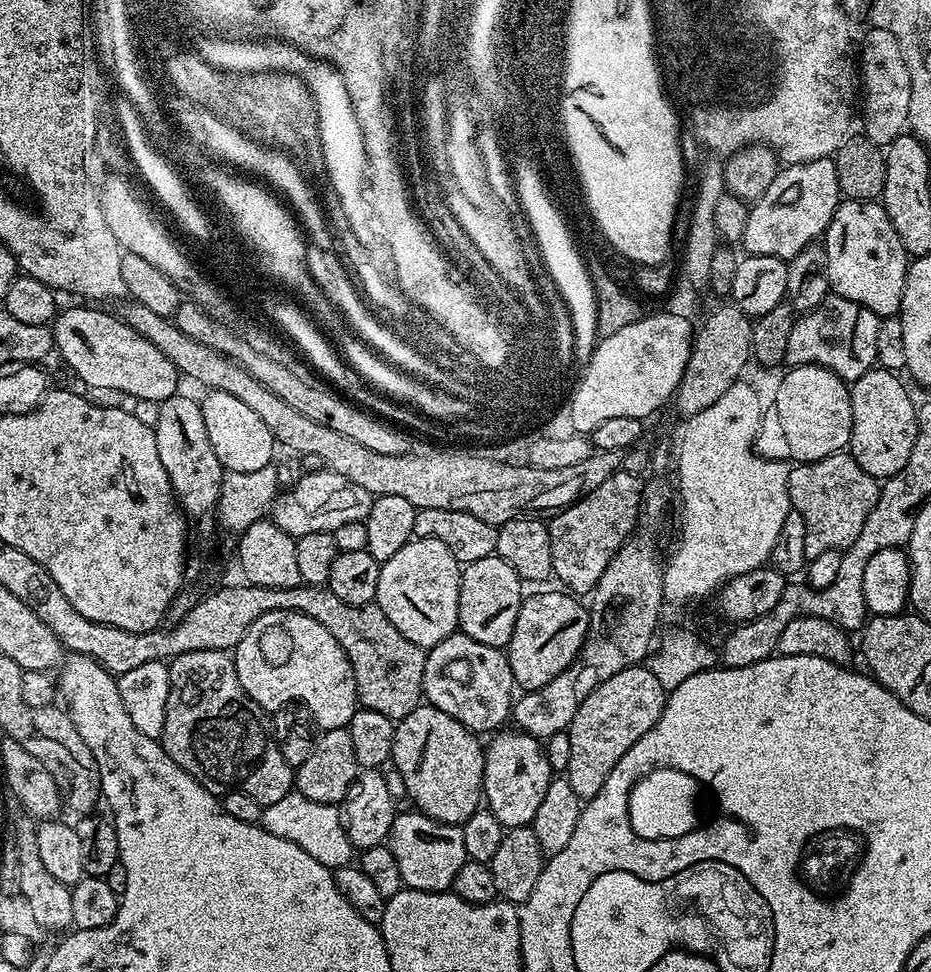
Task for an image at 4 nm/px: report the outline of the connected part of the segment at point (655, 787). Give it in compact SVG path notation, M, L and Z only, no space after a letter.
M656 768L645 773L628 796L631 828L647 840L669 840L692 832L698 825L699 781L676 768Z

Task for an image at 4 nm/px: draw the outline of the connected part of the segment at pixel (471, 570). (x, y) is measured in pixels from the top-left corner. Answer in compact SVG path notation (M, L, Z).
M495 554L486 558L478 558L478 562L470 562L463 565L460 573L460 593L458 594L458 628L474 642L482 642L486 646L494 646L501 650L507 649L510 638L514 634L514 622L518 622L518 610L522 599L522 581L520 575L502 559Z

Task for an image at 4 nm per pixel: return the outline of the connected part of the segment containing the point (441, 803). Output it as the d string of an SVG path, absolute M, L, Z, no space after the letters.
M421 702L406 718L395 721L393 730L393 748L390 759L391 766L400 771L400 780L413 800L415 811L424 813L439 824L464 825L482 804L482 789L484 787L484 754L485 745L480 744L481 737L470 731L458 718L450 718L442 710L438 710L427 702Z

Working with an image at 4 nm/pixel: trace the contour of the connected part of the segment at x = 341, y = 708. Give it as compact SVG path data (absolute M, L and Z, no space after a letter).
M291 610L262 614L262 618L255 620L246 630L242 642L238 642L234 659L238 682L242 682L242 690L246 690L257 709L275 710L299 702L307 708L315 727L320 730L347 728L358 709L354 670L346 658L346 650L338 646L334 634L330 634L322 622L314 622L314 618L306 614Z

